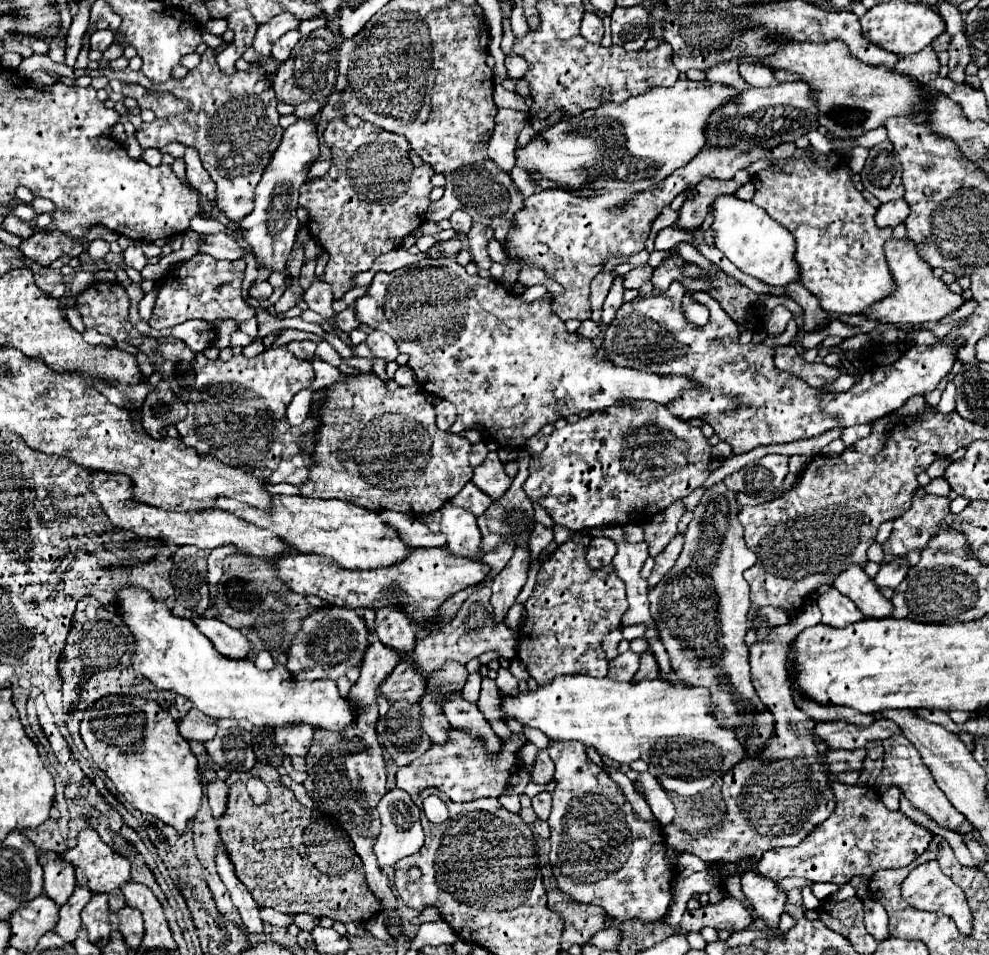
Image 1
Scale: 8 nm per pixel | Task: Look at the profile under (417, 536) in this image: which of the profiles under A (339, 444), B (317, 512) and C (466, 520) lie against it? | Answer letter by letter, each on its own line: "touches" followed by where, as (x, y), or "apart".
A: touches (396, 511)
B: touches (396, 529)
C: touches (446, 538)

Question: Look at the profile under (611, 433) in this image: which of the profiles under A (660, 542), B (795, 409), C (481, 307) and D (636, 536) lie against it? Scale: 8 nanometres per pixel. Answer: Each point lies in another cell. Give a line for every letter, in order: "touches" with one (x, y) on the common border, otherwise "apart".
A: touches (661, 511)
B: touches (675, 415)
C: touches (629, 403)
D: touches (633, 522)

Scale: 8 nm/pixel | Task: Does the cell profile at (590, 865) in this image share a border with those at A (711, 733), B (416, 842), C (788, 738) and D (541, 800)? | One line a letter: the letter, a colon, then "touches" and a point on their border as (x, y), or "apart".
A: touches (569, 740)
B: apart
C: touches (664, 836)
D: touches (551, 807)

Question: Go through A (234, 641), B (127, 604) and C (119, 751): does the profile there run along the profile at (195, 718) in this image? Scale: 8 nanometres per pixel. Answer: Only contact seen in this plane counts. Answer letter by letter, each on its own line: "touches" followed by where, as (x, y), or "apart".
A: apart
B: touches (205, 713)
C: touches (179, 732)

